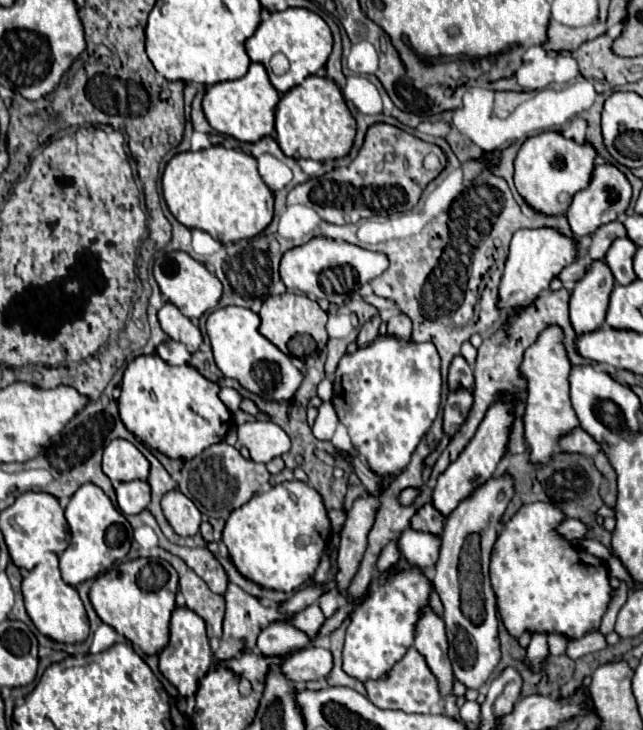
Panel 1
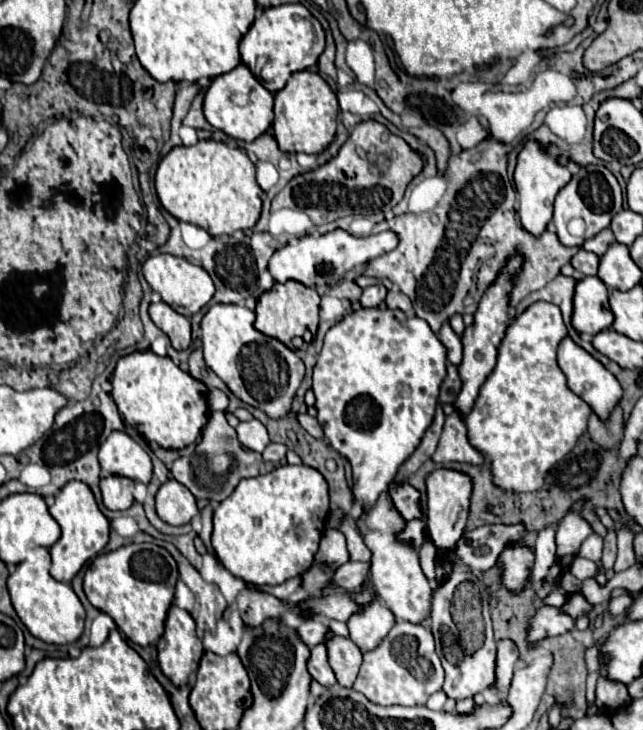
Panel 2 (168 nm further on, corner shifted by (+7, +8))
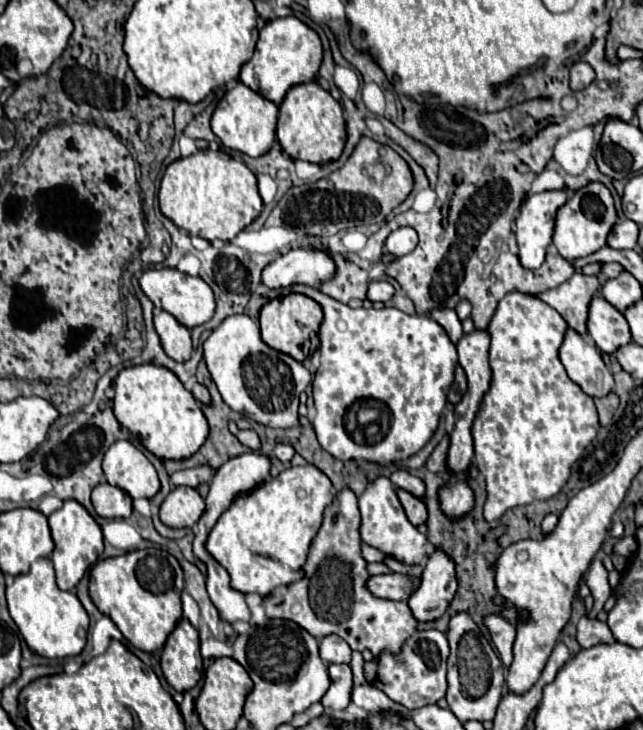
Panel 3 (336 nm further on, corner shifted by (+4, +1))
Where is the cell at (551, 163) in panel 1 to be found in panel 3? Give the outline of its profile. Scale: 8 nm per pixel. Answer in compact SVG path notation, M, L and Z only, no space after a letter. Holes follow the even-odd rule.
M542 191L530 195L516 219L518 257L526 269L538 269L544 263L546 249L552 241L556 209L566 203L566 191Z

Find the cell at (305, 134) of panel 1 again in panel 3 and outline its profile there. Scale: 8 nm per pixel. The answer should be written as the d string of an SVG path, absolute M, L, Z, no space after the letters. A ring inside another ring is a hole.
M316 81L294 85L280 105L276 135L284 153L292 159L310 163L328 163L332 159L338 159L346 143L346 123L342 107Z

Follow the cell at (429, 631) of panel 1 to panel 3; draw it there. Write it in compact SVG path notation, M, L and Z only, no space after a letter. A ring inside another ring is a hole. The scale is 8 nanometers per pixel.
M378 477L358 499L360 513L362 513L362 523L360 523L360 537L366 545L376 547L378 551L386 553L388 557L398 559L404 565L422 565L428 557L428 537L420 533L408 519L406 513L402 511L402 505L396 497L396 489L390 483L388 477Z

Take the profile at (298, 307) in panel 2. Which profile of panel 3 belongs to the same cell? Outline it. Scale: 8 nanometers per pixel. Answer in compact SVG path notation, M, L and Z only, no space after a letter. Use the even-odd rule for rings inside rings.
M290 293L286 297L276 297L272 301L268 301L262 311L260 311L260 333L262 333L262 341L266 345L270 345L276 351L288 353L294 359L303 362L305 357L302 353L302 345L304 341L312 339L312 335L318 335L318 327L322 323L322 309L320 305L302 295L302 293Z

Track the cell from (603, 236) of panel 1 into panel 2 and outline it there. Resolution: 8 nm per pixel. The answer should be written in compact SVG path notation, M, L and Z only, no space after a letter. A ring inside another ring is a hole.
M607 228L607 230L603 230L599 236L593 236L591 240L585 240L585 242L583 242L583 250L595 252L597 256L603 256L613 242L615 242L615 236L613 236L613 232Z

